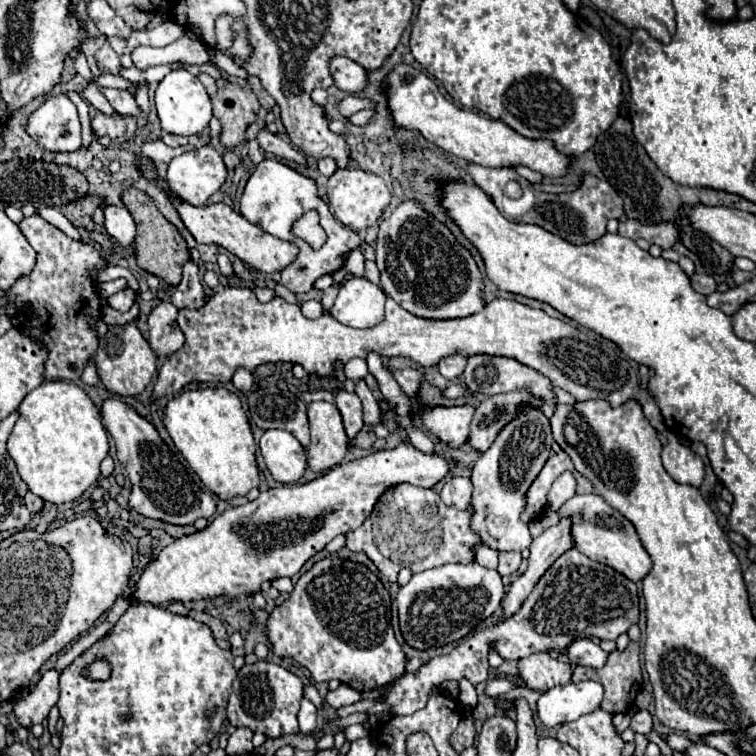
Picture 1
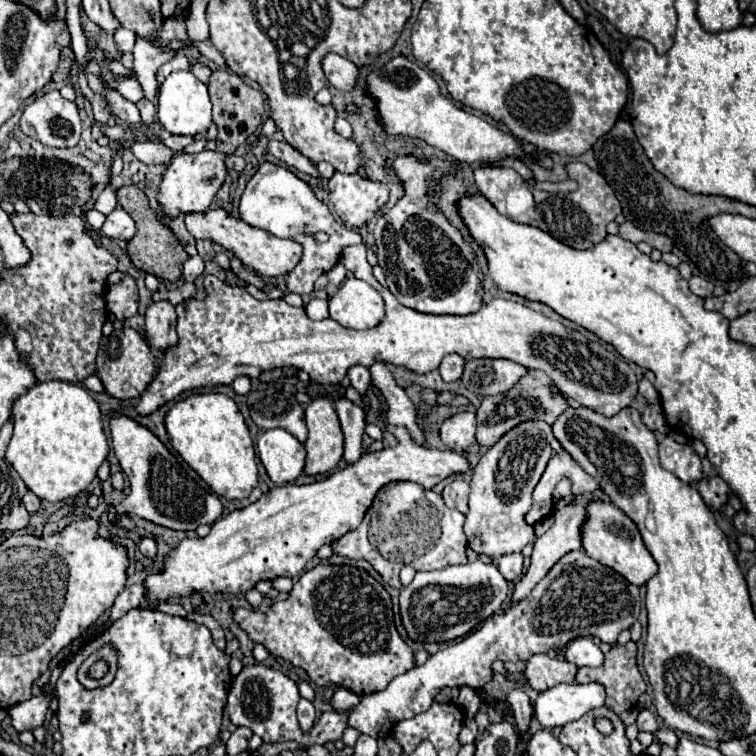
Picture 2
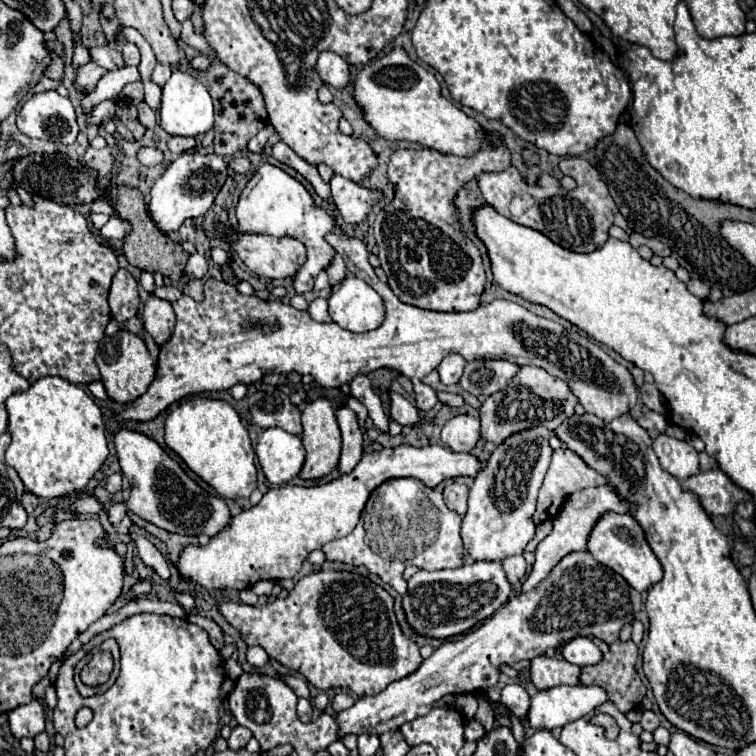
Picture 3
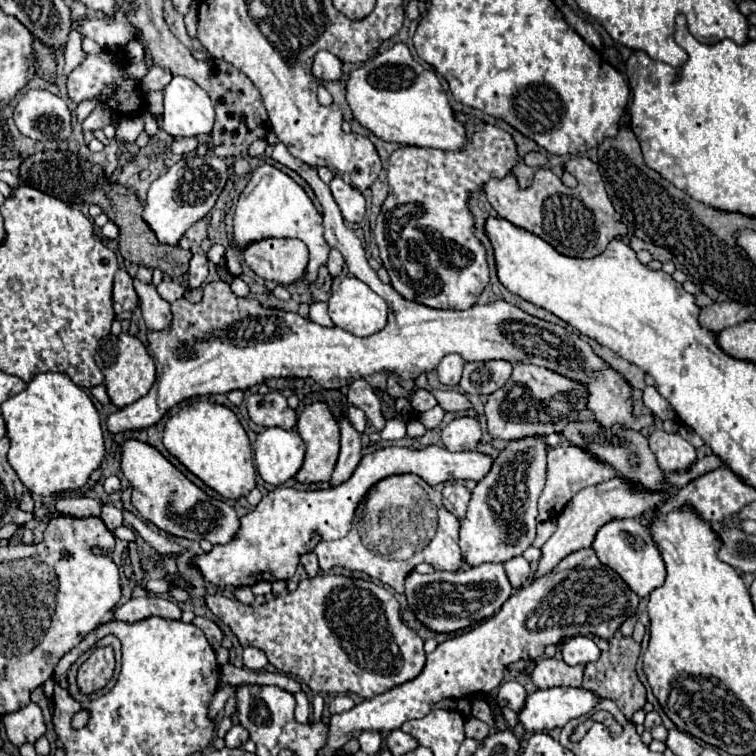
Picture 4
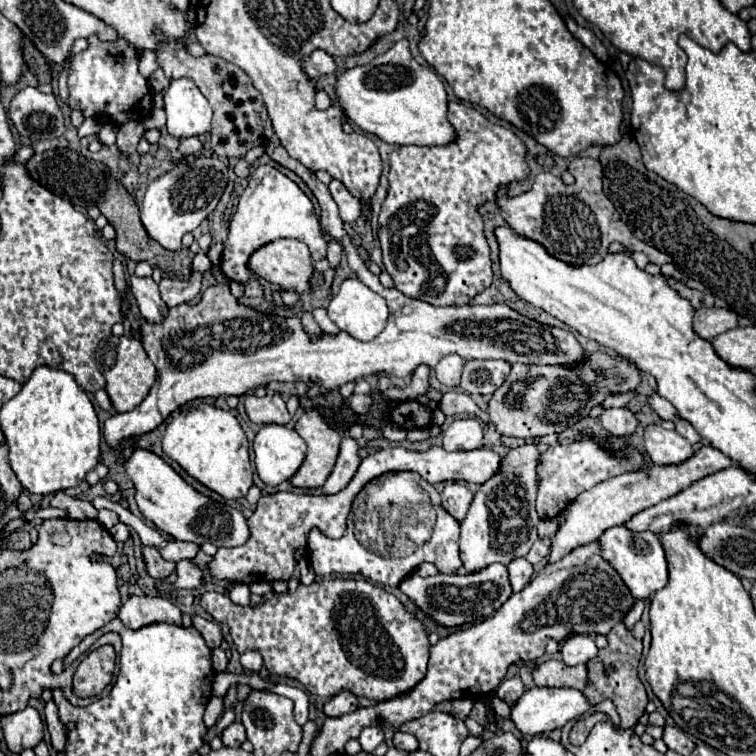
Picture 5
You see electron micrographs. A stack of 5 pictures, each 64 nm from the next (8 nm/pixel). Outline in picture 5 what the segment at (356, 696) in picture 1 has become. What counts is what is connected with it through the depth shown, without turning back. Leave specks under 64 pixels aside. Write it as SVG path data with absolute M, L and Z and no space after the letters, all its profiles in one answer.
M344 690L324 704L324 714L326 716L342 716L342 714L354 712L356 708L358 708L358 698L352 692Z

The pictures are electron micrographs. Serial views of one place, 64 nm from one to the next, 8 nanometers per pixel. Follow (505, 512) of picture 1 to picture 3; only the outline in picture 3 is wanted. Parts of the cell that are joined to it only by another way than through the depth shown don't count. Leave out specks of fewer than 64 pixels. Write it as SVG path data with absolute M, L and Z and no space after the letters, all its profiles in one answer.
M544 426L516 432L492 450L486 466L476 474L468 494L468 512L462 522L464 548L474 560L504 560L522 554L534 538L536 526L532 514L536 510L536 496L552 458L548 438L550 432Z

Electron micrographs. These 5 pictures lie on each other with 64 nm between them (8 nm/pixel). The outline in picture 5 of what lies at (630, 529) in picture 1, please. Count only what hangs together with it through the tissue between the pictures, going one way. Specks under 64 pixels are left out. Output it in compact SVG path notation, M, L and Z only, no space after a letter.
M620 524L616 528L608 528L608 532L604 532L604 536L598 538L598 544L600 544L602 558L612 564L612 568L620 574L620 578L630 588L636 600L646 600L668 584L666 556L664 556L660 538L654 532L646 532L646 530L632 532L624 524Z

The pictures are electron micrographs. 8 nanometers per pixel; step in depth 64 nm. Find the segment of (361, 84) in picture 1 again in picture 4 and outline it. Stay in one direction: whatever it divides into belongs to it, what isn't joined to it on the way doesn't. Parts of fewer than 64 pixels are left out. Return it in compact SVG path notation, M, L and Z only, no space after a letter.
M318 52L314 56L314 64L312 64L312 72L314 76L324 82L324 80L330 80L330 82L338 82L342 78L342 60L336 58L334 54L330 52Z

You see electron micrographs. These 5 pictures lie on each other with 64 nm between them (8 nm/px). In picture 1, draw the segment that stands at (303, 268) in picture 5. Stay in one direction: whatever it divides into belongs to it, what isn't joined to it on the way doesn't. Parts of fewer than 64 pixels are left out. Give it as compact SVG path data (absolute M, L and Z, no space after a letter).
M166 190L166 196L170 198L172 206L176 208L176 212L180 214L182 222L186 224L186 228L192 232L192 236L196 238L196 242L200 244L216 244L226 248L228 252L232 252L234 256L238 256L242 262L254 266L260 272L280 272L282 268L286 268L290 262L296 260L298 256L298 246L292 242L284 242L268 232L264 232L260 226L250 224L242 214L234 212L228 204L216 202L216 204L206 204L206 206L192 206L184 200L180 200L178 196L172 196L170 190Z

